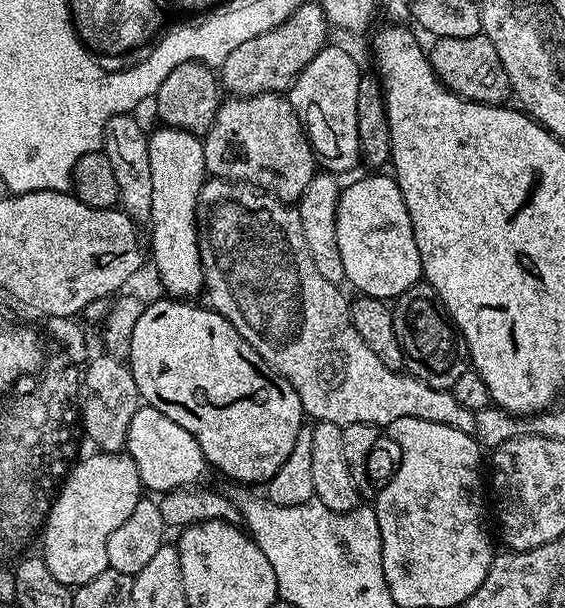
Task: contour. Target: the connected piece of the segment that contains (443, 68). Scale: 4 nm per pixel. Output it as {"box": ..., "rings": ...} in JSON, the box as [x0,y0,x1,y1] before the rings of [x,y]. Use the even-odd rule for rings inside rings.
{"box":[427,32,511,106],"rings":[[[480,32],[470,37],[438,37],[432,42],[433,46],[428,46],[427,56],[433,68],[433,74],[445,88],[454,93],[457,97],[462,97],[464,101],[478,101],[480,105],[504,106],[505,101],[511,97],[511,82],[503,63],[499,59],[499,51],[495,51],[495,43],[487,39],[485,34]]]}

